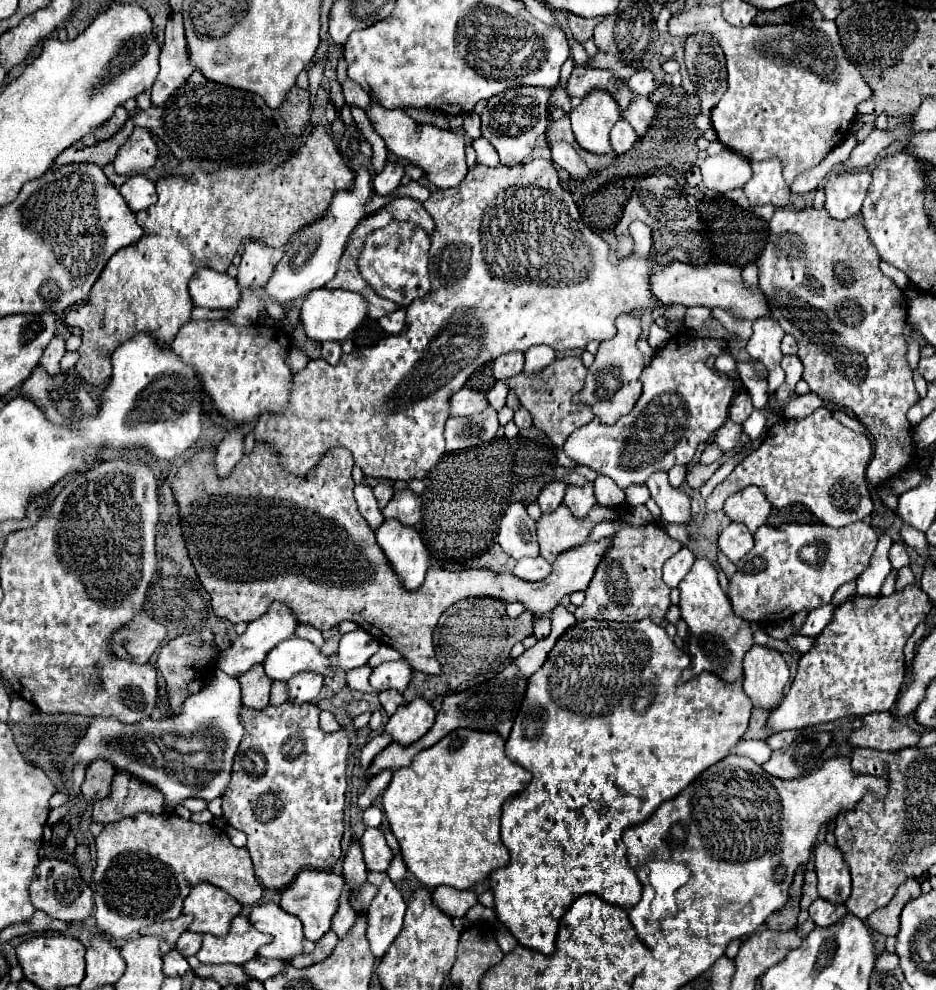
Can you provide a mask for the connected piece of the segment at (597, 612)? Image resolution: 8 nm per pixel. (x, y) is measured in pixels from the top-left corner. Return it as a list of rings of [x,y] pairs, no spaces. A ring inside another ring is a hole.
[[[650,523],[646,527],[622,525],[620,531],[612,537],[614,545],[608,551],[608,557],[596,569],[596,577],[586,591],[586,599],[576,607],[574,617],[584,619],[604,619],[604,621],[640,621],[650,617],[656,625],[666,619],[670,609],[670,589],[662,581],[662,565],[682,549],[660,523]]]

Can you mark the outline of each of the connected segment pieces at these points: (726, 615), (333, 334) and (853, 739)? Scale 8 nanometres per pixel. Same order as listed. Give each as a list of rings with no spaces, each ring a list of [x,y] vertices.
[[[698,557],[690,569],[690,573],[680,581],[680,611],[682,619],[688,623],[688,651],[692,655],[690,669],[684,673],[682,681],[696,677],[702,671],[710,671],[720,675],[726,681],[736,681],[742,677],[742,659],[746,651],[754,645],[750,623],[734,615],[728,597],[724,595],[718,583],[718,571],[714,569],[710,559]]]
[[[316,289],[312,291],[300,311],[306,335],[314,341],[344,341],[368,317],[368,301],[354,291],[344,289]]]
[[[868,713],[862,717],[862,727],[852,731],[848,743],[852,747],[868,747],[878,751],[898,751],[914,747],[916,731],[904,721],[896,721],[892,713]]]

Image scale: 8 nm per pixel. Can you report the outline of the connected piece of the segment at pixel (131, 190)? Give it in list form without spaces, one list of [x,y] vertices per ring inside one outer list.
[[[144,175],[130,177],[120,187],[120,195],[126,199],[126,203],[132,211],[142,211],[142,209],[148,209],[150,205],[156,203],[154,183],[150,179],[146,179]]]

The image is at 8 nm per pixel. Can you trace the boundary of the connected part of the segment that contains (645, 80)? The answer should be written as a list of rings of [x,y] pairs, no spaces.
[[[636,71],[630,79],[628,79],[628,87],[632,89],[632,93],[636,95],[650,95],[656,87],[658,87],[658,79],[654,73],[650,71]]]

